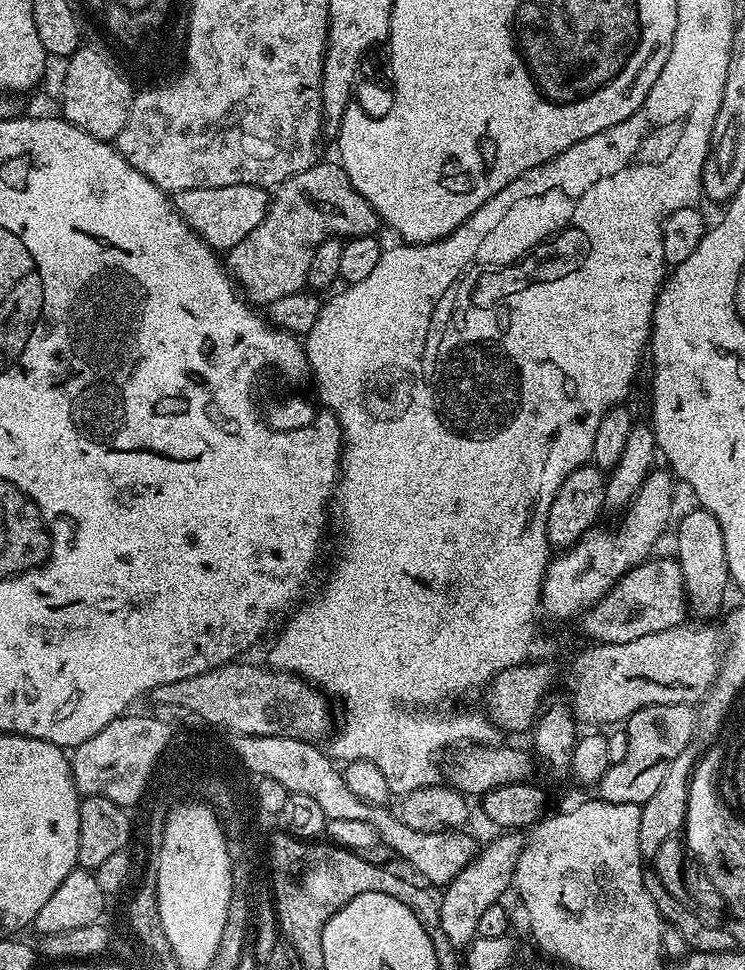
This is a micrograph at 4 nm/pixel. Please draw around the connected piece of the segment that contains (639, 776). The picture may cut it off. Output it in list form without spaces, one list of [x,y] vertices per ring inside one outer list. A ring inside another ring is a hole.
[[[659,704],[658,706],[646,706],[638,710],[630,718],[630,751],[614,767],[610,767],[602,774],[594,785],[595,795],[606,802],[627,802],[629,804],[643,805],[658,789],[669,769],[670,762],[686,750],[693,743],[692,735],[697,735],[697,709],[686,704]]]

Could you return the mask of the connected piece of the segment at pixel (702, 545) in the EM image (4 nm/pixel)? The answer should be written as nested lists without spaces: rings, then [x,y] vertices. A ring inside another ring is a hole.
[[[693,508],[684,515],[676,530],[676,561],[682,570],[685,599],[691,615],[708,618],[720,608],[724,600],[724,587],[729,587],[725,539],[718,520],[709,511]]]

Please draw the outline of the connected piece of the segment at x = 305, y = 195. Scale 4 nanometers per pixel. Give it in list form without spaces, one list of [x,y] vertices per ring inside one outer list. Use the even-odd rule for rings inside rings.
[[[317,162],[294,174],[289,180],[282,181],[275,192],[266,218],[262,218],[262,222],[254,226],[254,230],[250,230],[250,234],[246,234],[246,238],[242,238],[238,246],[227,249],[226,252],[226,267],[233,281],[238,285],[239,291],[256,306],[267,306],[270,302],[278,302],[278,298],[286,298],[286,294],[301,291],[308,283],[310,257],[324,240],[370,236],[379,233],[379,228],[382,228],[379,214],[372,209],[370,202],[366,202],[366,198],[362,198],[362,194],[358,194],[358,190],[352,188],[352,183],[348,181],[348,176],[339,163]]]

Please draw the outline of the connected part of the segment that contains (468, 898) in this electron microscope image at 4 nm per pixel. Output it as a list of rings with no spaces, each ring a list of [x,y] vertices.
[[[512,830],[507,834],[500,834],[497,840],[477,851],[475,858],[468,863],[456,877],[443,889],[444,897],[439,897],[440,925],[446,938],[458,950],[467,949],[476,939],[478,922],[482,913],[494,906],[501,899],[504,891],[511,889],[514,884],[518,858],[524,849],[525,837],[519,831]]]

